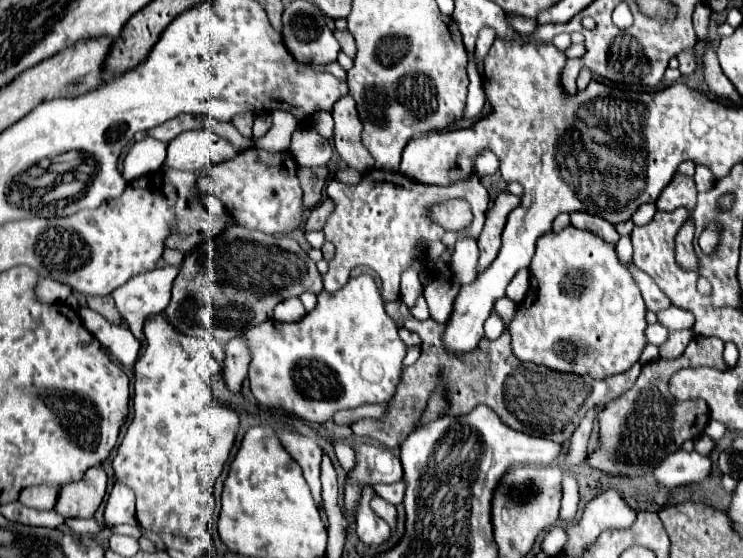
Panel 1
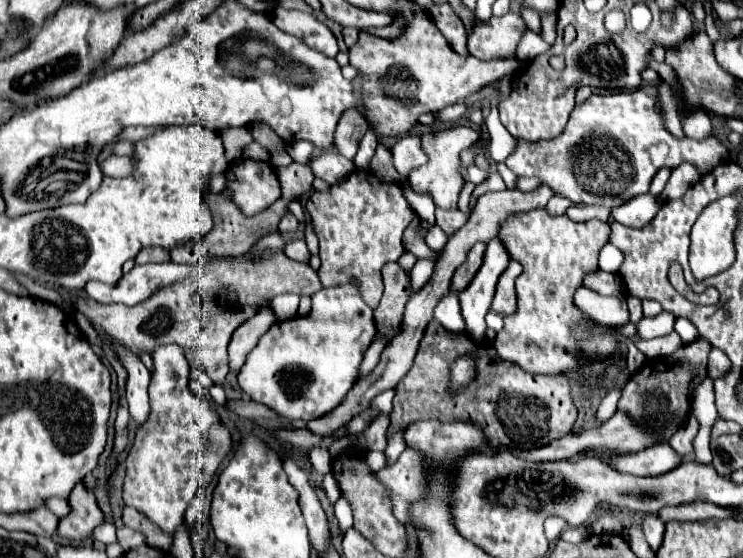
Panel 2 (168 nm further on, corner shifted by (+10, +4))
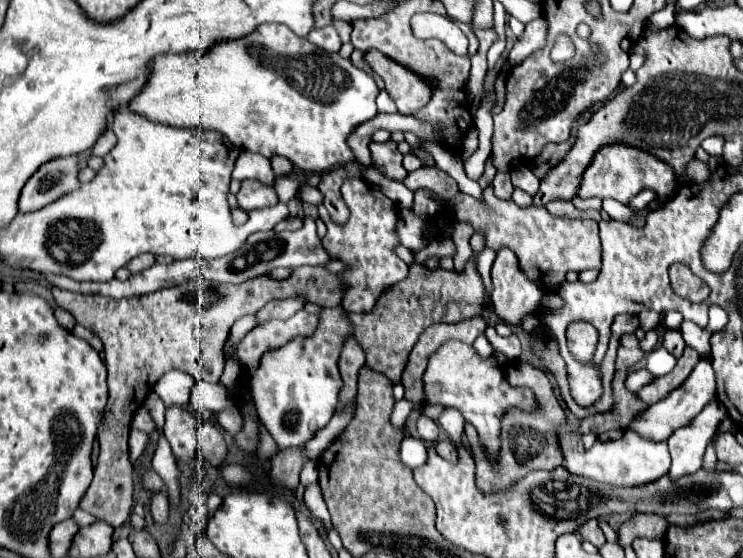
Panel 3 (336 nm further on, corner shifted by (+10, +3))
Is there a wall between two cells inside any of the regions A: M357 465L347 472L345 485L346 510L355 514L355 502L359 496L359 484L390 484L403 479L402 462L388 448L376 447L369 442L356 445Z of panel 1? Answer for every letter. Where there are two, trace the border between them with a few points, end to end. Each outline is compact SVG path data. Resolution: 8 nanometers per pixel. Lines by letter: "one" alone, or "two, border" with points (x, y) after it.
A: one

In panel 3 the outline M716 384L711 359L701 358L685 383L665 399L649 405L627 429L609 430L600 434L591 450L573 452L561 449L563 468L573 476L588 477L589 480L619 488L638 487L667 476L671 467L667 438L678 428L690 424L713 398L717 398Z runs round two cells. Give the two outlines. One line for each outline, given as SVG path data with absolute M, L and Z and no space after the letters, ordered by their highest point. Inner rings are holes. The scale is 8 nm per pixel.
M701 358L698 364L693 367L693 371L690 376L688 376L688 379L685 380L685 383L682 383L679 388L673 390L665 399L649 405L645 412L640 413L639 417L635 418L635 421L628 426L627 430L637 432L639 436L646 439L667 441L667 438L669 438L675 430L690 424L691 420L693 420L713 398L717 398L716 384L716 376L711 359Z
M609 430L596 437L596 442L591 450L578 452L561 449L563 456L563 468L573 476L588 477L589 480L607 484L613 487L638 487L638 485L650 484L651 481L658 480L667 476L671 467L671 454L667 441L654 441L639 436L637 432L632 430Z

